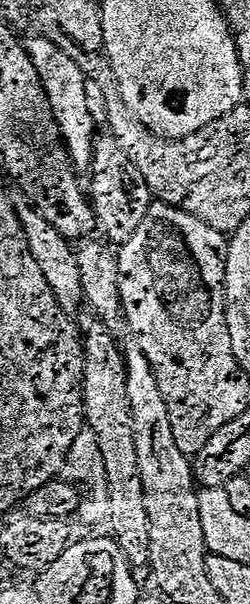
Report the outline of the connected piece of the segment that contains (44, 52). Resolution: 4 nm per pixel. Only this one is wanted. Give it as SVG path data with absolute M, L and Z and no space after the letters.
M30 38L24 44L48 91L54 119L59 125L60 138L66 152L70 155L75 152L75 145L83 145L83 157L90 162L95 151L95 125L84 116L85 103L81 95L81 79L83 77L81 69L79 71L72 59L66 54L66 50L47 38Z

